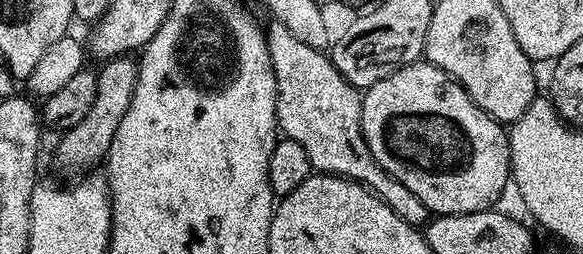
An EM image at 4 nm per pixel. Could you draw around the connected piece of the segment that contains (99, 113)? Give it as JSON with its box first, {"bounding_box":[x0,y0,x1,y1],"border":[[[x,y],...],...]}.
{"bounding_box":[54,56,138,171],"border":[[[131,56],[109,58],[103,65],[105,66],[99,68],[97,72],[96,100],[76,127],[63,132],[61,143],[54,156],[55,166],[58,165],[64,171],[78,171],[105,158],[110,152],[116,129],[127,113],[128,103],[131,102],[134,94],[138,66]]]}

